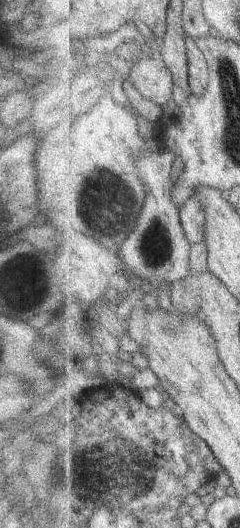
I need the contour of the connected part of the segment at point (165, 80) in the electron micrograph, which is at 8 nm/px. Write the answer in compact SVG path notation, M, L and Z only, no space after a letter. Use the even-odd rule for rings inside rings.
M150 56L132 64L129 81L145 99L162 108L172 100L175 81L168 64L160 56Z

